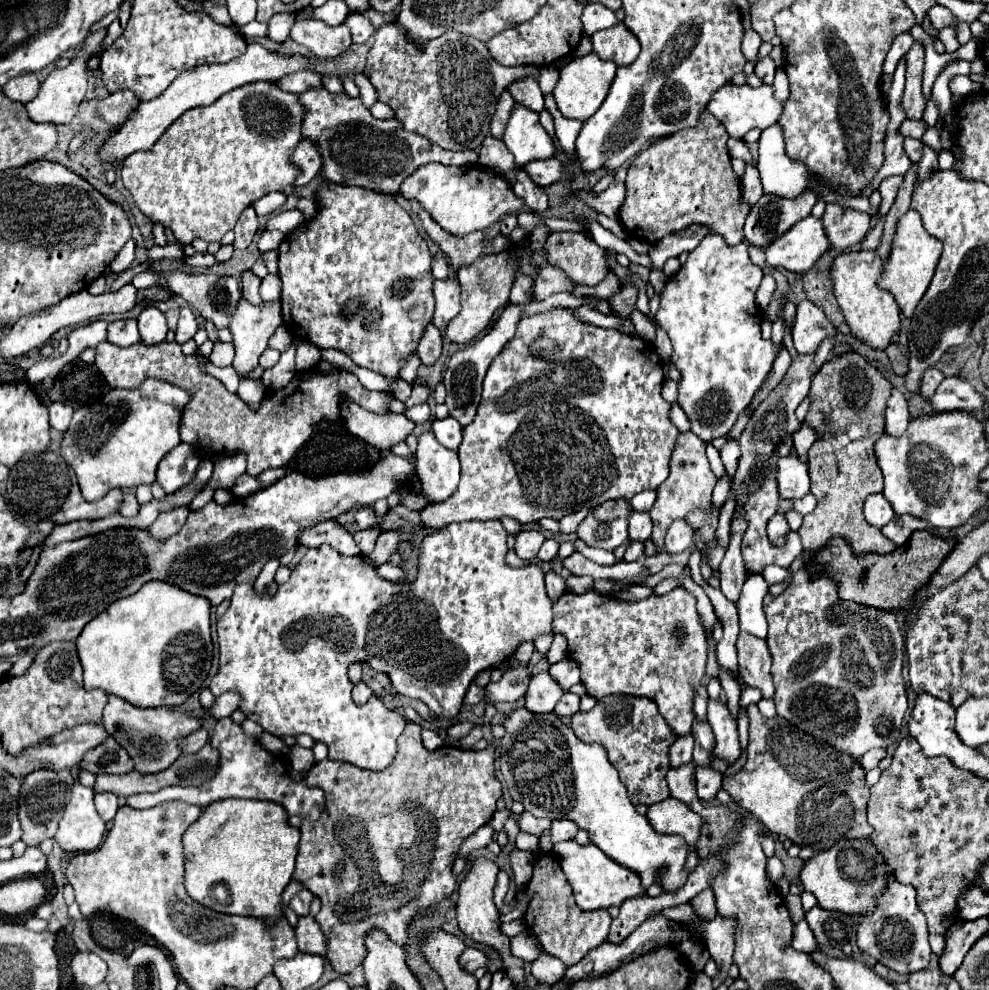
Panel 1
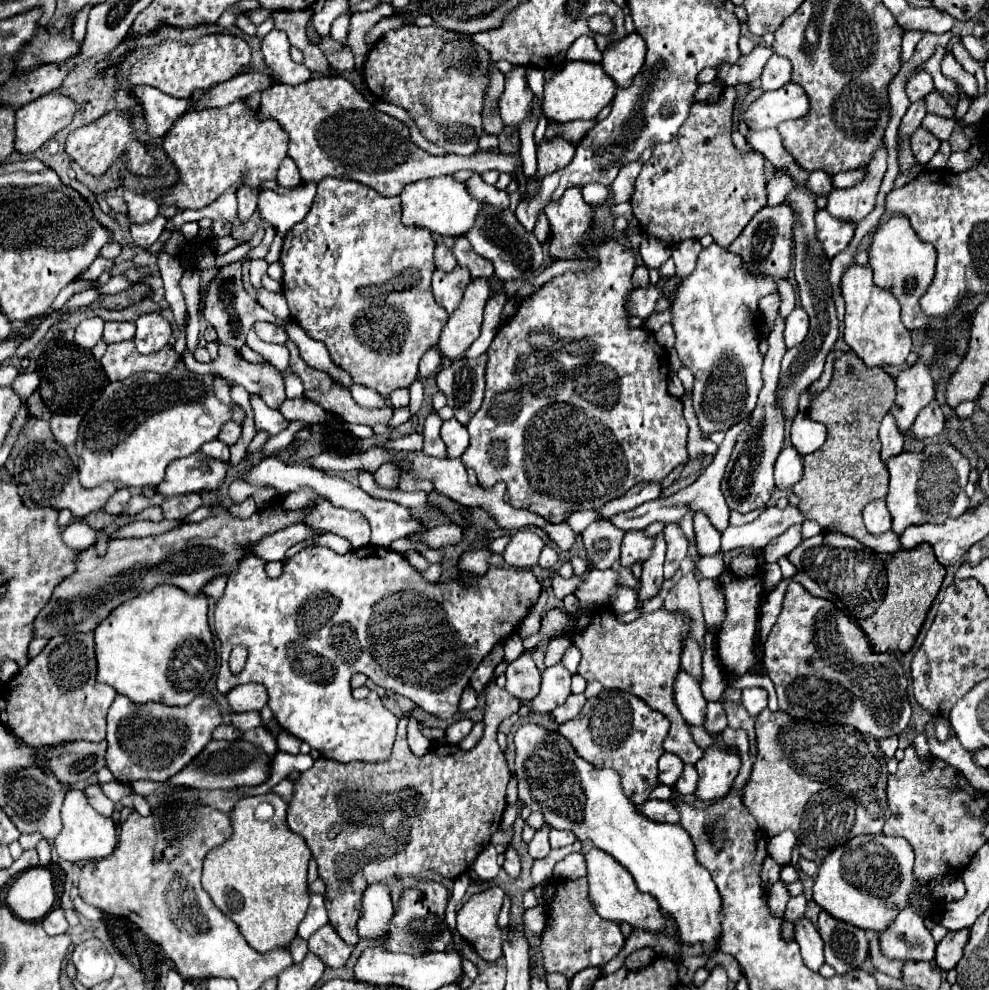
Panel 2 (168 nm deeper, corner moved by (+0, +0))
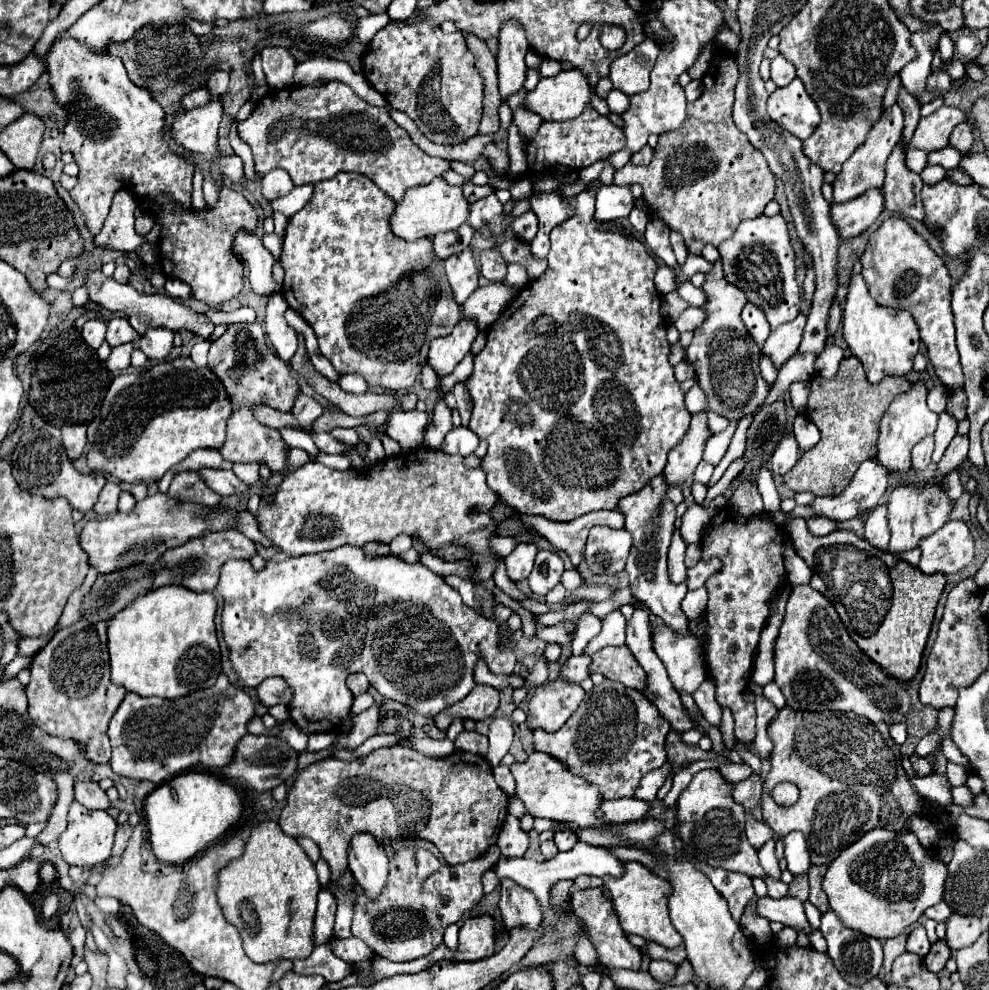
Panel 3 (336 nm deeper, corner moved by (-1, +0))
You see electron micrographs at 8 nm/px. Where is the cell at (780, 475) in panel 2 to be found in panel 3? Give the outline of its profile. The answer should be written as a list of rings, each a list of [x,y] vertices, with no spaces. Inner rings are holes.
[[[785,434],[771,456],[771,470],[775,474],[783,476],[785,472],[789,472],[797,464],[799,456],[801,456],[801,452],[797,446],[797,440],[793,438],[793,434]]]

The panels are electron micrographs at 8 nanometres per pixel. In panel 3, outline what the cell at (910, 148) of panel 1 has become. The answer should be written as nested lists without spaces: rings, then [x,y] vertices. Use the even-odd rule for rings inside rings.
[[[941,106],[931,116],[921,118],[909,148],[921,148],[921,150],[927,150],[927,152],[945,148],[953,128],[961,122],[967,122],[967,118],[969,118],[967,112],[963,112],[959,108]]]

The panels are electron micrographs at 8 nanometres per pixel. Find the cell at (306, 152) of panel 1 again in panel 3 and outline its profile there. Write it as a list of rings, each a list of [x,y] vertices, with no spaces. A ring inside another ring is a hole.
[[[273,170],[261,178],[261,186],[263,186],[263,196],[267,200],[275,200],[279,196],[285,196],[293,188],[293,180],[289,178],[287,172]]]

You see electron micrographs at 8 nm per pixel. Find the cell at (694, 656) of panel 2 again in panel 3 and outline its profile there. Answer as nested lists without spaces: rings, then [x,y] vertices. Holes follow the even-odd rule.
[[[655,476],[641,492],[627,496],[619,504],[625,514],[625,530],[631,532],[633,542],[627,558],[627,574],[629,588],[637,602],[647,606],[655,616],[659,616],[665,624],[669,624],[677,632],[687,632],[689,622],[681,612],[681,600],[687,594],[687,584],[671,584],[667,578],[667,550],[671,546],[671,536],[675,532],[675,504],[667,498],[665,476]]]

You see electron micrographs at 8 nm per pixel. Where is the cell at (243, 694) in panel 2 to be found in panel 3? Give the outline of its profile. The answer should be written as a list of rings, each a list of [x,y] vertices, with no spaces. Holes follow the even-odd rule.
[[[275,676],[267,678],[263,684],[257,686],[257,696],[265,706],[275,706],[275,704],[287,706],[289,700],[293,698],[293,690],[289,688],[289,684],[285,684],[285,680]]]

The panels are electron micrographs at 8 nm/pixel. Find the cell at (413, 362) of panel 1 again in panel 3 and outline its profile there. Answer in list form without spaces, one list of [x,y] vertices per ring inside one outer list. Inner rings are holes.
[[[417,410],[403,412],[397,411],[389,415],[385,432],[403,446],[403,450],[411,450],[423,444],[425,428],[429,424],[426,412]]]

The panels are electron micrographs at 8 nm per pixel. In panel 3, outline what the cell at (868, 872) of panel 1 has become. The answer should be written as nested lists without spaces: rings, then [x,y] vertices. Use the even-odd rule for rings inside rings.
[[[881,828],[867,832],[863,838],[859,838],[855,844],[845,848],[833,860],[833,864],[825,874],[823,890],[829,896],[829,908],[837,912],[837,916],[845,920],[849,928],[863,932],[865,936],[887,940],[907,932],[907,928],[911,928],[929,906],[943,900],[945,876],[947,876],[947,866],[937,858],[935,852],[925,852],[917,836],[913,836],[909,830],[893,832]]]

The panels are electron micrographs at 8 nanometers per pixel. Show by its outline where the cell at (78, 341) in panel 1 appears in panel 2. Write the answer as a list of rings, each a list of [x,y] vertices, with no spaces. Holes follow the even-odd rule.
[[[88,318],[88,320],[82,320],[78,326],[76,326],[76,336],[74,336],[74,342],[80,344],[80,348],[94,348],[100,340],[102,340],[102,328],[104,328],[104,320],[102,318]]]

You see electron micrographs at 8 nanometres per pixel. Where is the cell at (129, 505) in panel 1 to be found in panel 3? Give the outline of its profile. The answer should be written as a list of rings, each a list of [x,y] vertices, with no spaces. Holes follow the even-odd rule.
[[[107,482],[99,494],[99,500],[97,504],[93,506],[93,510],[99,514],[99,516],[111,516],[117,512],[117,500],[119,500],[119,492],[121,488],[115,484],[115,482]]]

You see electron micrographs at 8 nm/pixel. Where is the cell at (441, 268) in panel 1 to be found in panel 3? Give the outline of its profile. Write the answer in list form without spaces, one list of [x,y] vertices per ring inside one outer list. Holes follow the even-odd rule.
[[[461,224],[461,228],[453,230],[453,232],[443,232],[443,234],[437,234],[433,238],[433,246],[435,246],[435,254],[439,258],[449,258],[451,254],[457,254],[457,252],[463,252],[471,238],[473,238],[473,228],[469,224]]]

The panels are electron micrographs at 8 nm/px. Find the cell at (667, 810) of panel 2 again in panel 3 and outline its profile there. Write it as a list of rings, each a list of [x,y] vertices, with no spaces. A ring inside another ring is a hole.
[[[621,798],[621,800],[605,800],[601,802],[601,816],[603,820],[609,820],[609,824],[617,822],[635,822],[643,818],[649,810],[649,804],[635,798]]]

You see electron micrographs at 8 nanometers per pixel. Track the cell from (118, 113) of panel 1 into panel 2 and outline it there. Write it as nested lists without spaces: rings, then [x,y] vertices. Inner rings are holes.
[[[132,86],[130,96],[138,100],[146,120],[146,130],[152,138],[162,138],[172,122],[188,110],[186,100],[172,98],[152,86]]]

